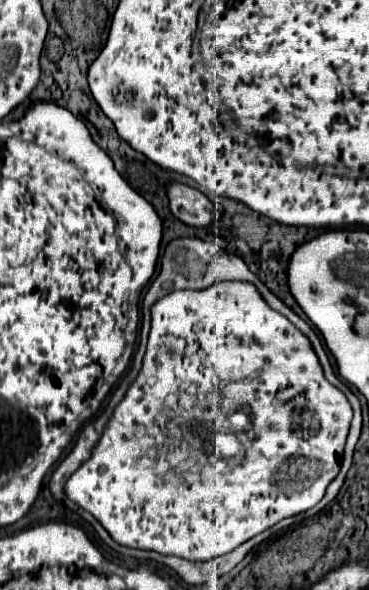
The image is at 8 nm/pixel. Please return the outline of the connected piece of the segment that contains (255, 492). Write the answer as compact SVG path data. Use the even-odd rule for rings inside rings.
M217 281L209 289L201 291L173 291L151 305L151 329L143 367L137 379L129 385L125 397L115 407L101 439L91 451L91 457L83 461L81 467L67 479L63 493L69 501L89 511L119 545L157 551L159 555L173 555L187 561L211 561L231 553L275 523L315 507L323 499L327 485L339 473L339 461L349 433L351 417L353 409L347 397L337 387L329 385L329 381L323 377L323 369L317 361L317 355L313 353L313 347L309 345L309 339L293 323L289 323L287 317L281 317L281 313L269 309L265 299L257 293L255 285L249 285L247 281Z

